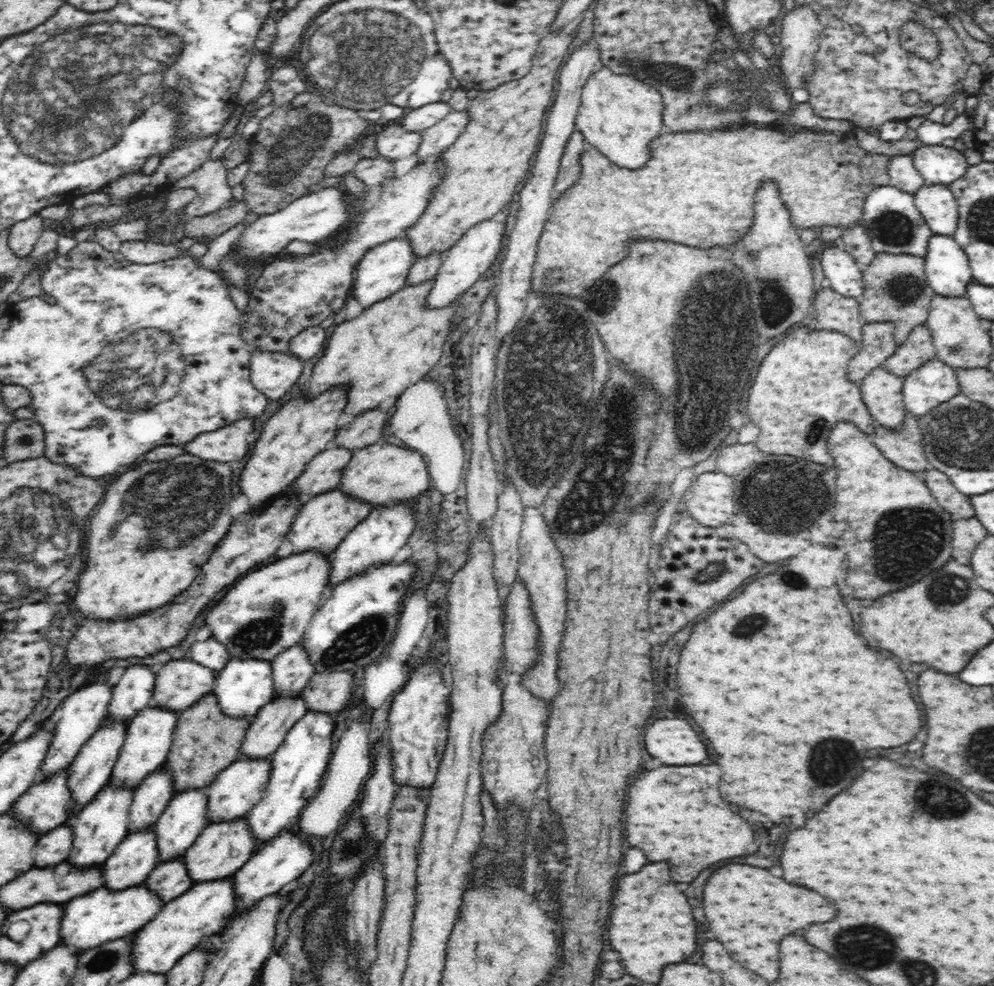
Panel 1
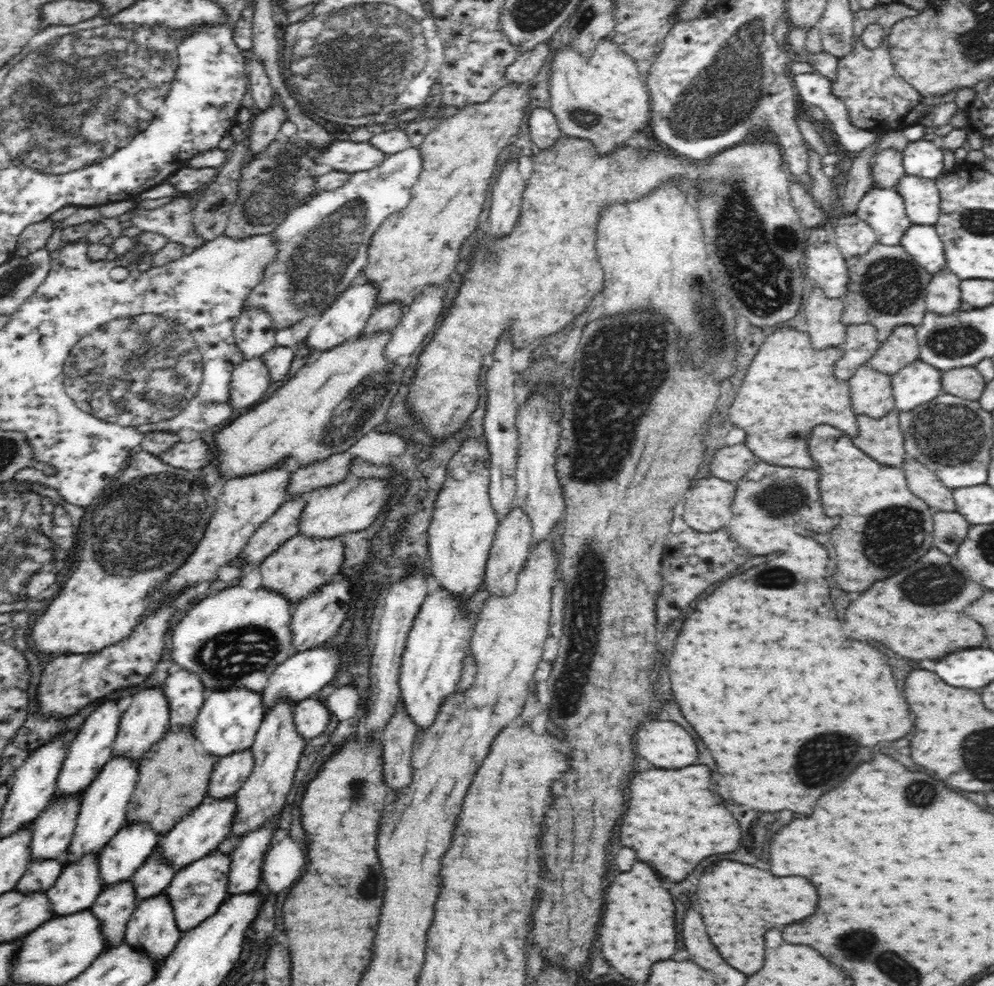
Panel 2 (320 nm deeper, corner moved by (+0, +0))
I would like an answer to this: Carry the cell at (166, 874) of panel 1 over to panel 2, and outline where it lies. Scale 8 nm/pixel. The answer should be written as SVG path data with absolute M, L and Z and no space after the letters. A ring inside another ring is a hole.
M159 894L137 903L126 924L124 936L130 946L141 947L153 958L153 964L160 966L172 954L182 936L170 899Z

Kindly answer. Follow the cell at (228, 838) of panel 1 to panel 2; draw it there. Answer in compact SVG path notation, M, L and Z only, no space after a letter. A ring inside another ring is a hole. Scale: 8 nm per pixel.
M213 851L196 862L176 871L164 894L170 899L174 918L181 933L192 930L214 914L226 900L231 857Z

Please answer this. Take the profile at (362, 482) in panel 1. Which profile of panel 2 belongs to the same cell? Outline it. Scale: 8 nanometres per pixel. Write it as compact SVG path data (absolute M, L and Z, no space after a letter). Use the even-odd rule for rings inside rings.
M349 476L332 486L322 486L306 494L306 506L300 513L299 534L312 539L342 538L372 525L392 496L394 485L382 479Z

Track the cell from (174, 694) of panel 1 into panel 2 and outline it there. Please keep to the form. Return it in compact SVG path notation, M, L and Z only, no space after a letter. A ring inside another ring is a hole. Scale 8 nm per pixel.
M162 686L142 689L133 696L132 703L121 714L115 741L112 745L113 755L141 759L151 746L156 744L169 728L169 706Z

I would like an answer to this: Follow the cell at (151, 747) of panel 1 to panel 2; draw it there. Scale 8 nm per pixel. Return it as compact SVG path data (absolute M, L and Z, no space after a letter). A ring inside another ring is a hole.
M116 754L96 774L96 778L83 792L73 837L66 850L66 856L61 860L63 866L74 862L76 858L82 858L84 854L99 853L106 843L110 842L110 839L127 824L126 809L133 798L139 777L137 766L138 759L132 760Z

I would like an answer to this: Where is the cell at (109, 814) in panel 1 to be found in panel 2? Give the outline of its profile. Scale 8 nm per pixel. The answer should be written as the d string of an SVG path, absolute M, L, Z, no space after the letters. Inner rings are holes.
M90 852L90 854L84 854L82 858L76 858L70 864L64 865L54 886L51 886L44 893L49 898L52 914L56 917L74 914L78 910L89 909L102 890L103 884L99 873L99 853Z

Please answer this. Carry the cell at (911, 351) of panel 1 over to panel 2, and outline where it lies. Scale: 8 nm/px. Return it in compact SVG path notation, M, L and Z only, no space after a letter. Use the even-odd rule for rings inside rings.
M900 325L894 327L889 337L880 343L868 365L878 372L893 375L907 364L918 360L919 354L915 326Z

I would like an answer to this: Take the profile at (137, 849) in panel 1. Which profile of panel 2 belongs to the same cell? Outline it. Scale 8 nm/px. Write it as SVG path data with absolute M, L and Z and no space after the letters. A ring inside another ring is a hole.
M130 879L110 884L98 895L89 909L101 922L101 937L106 949L125 940L126 924L136 907L137 898Z

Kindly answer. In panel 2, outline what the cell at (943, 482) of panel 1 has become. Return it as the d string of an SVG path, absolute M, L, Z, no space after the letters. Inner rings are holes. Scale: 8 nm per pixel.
M906 460L902 464L902 470L912 494L922 498L934 510L956 511L953 489L944 486L938 476L930 472L924 464L920 464L918 460Z

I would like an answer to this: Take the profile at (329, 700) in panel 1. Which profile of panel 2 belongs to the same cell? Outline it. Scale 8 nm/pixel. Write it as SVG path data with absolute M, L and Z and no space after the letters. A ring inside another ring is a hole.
M316 695L300 700L292 709L296 730L304 740L320 736L330 722L331 712Z

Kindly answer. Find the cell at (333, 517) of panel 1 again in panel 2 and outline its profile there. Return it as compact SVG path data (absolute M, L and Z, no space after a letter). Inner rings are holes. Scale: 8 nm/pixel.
M300 534L291 537L286 543L279 545L278 550L271 556L260 562L260 587L274 591L287 598L294 606L297 605L304 597L322 589L327 582L336 578L344 561L343 544L342 538L338 537L312 539Z

